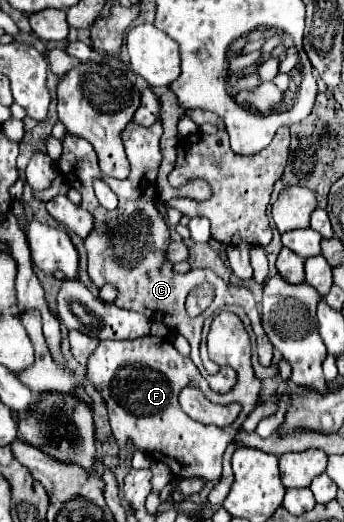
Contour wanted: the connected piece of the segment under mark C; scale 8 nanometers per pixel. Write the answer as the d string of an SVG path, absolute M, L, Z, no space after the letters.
M156 121L150 127L142 127L142 125L130 122L122 131L121 139L124 147L126 147L126 157L128 157L132 169L124 181L114 179L114 177L104 177L104 181L110 185L110 189L118 195L118 207L114 211L100 207L100 203L94 195L94 189L92 189L92 179L100 177L98 157L96 157L92 143L82 139L82 137L70 135L70 133L64 135L62 155L58 159L58 167L64 175L64 179L68 181L68 185L72 185L80 191L80 195L82 195L80 205L88 213L92 213L92 217L94 217L94 229L84 239L84 245L88 251L88 275L96 287L110 283L118 289L118 297L116 297L114 305L118 305L120 309L146 313L148 317L150 315L174 317L176 333L184 335L188 339L188 343L192 347L190 359L194 361L194 365L200 369L200 373L206 379L208 379L208 373L200 361L200 351L198 351L204 315L200 319L186 319L184 301L186 301L188 293L198 283L204 283L204 281L222 283L222 307L224 305L244 307L246 315L250 317L252 329L256 333L258 359L260 359L260 363L264 363L264 367L268 367L272 363L272 345L266 339L266 333L262 329L258 305L256 305L252 293L246 287L236 287L232 283L226 283L214 271L190 271L186 275L174 273L172 263L166 259L166 247L170 243L170 231L168 231L166 221L164 221L164 217L156 205L156 173L158 173L158 167L162 161L160 147L158 147L160 135L162 135L162 123L160 121Z

